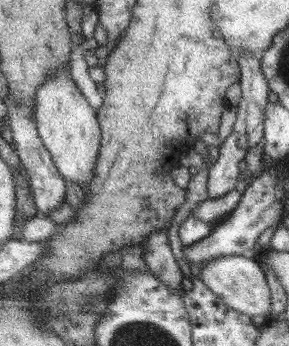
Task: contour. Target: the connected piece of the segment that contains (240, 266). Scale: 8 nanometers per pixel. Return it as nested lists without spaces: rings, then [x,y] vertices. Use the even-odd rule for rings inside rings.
[[[236,254],[221,256],[210,262],[205,262],[201,266],[201,275],[204,284],[212,292],[216,293],[232,310],[247,314],[248,316],[271,317],[272,299],[271,290],[267,283],[265,268],[262,263],[255,258],[246,258]]]

